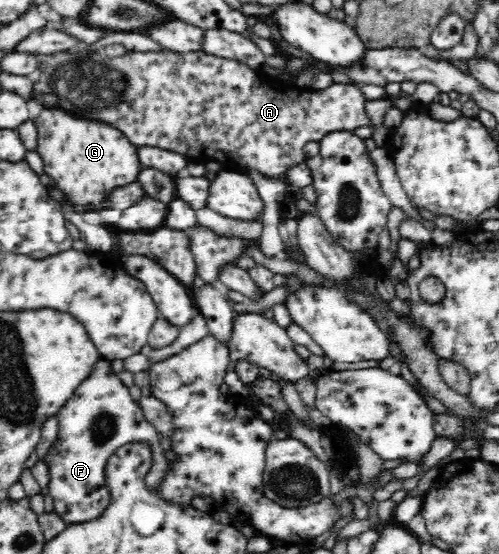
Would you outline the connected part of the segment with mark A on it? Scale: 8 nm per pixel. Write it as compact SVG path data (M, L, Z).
M75 45L74 47L66 51L56 51L51 54L51 60L45 62L41 60L41 63L36 74L35 85L33 88L33 99L37 100L43 107L50 109L60 108L67 112L72 112L76 116L82 116L98 120L98 122L104 122L104 124L118 128L132 146L137 149L143 146L158 147L162 150L174 151L175 153L184 155L188 161L194 163L206 163L208 161L217 161L221 165L221 169L242 171L249 173L250 171L257 171L266 177L272 179L282 179L286 186L286 197L292 197L293 199L302 199L302 194L299 187L286 181L286 173L290 167L305 162L304 146L310 142L320 142L327 134L333 131L353 131L360 127L372 127L372 123L366 114L366 101L368 101L361 91L353 85L343 85L335 83L331 87L324 90L307 90L306 87L299 87L288 84L282 79L277 80L275 76L265 74L264 70L252 70L245 63L235 59L219 58L215 55L204 53L202 50L191 51L186 53L173 52L170 50L158 50L158 51L129 51L120 57L107 57L104 47L100 51L91 51L85 53L82 51L82 47Z

